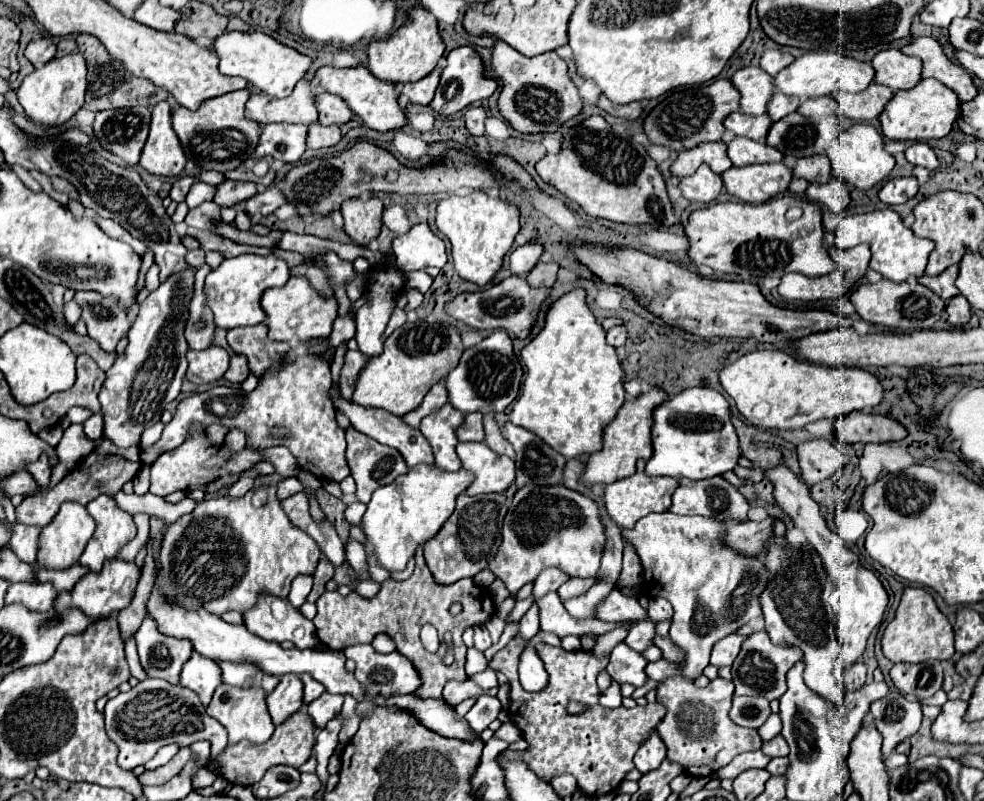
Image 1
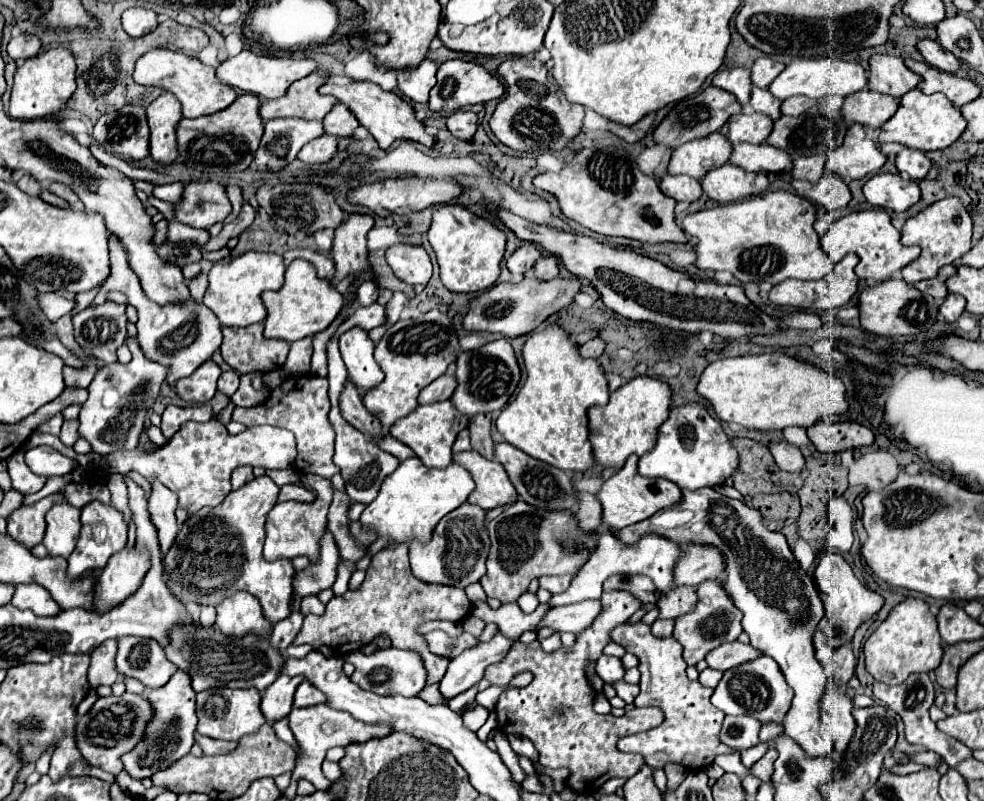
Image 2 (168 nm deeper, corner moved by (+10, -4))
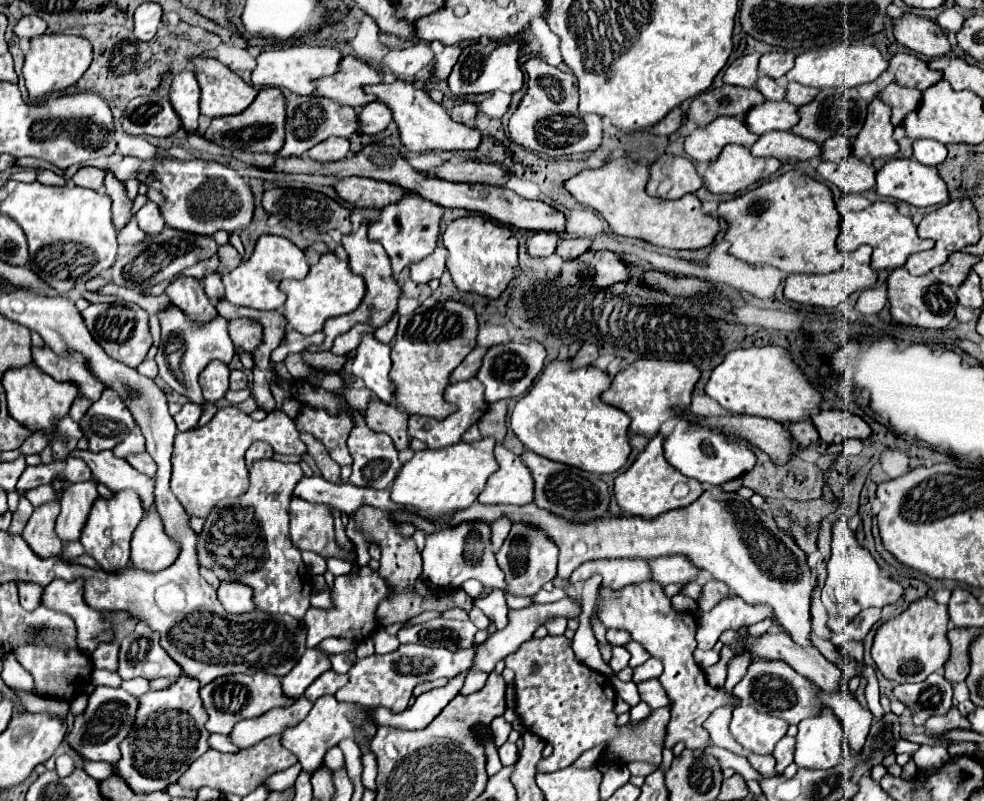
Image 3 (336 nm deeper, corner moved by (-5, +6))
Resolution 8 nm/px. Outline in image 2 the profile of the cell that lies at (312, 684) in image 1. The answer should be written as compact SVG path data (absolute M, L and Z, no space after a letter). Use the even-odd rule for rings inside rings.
M301 682L301 686L297 688L297 692L295 692L295 702L293 702L293 706L297 706L297 708L303 708L303 706L315 706L315 704L321 704L321 702L325 702L327 698L325 698L325 694L321 692L321 690L317 690L311 682Z

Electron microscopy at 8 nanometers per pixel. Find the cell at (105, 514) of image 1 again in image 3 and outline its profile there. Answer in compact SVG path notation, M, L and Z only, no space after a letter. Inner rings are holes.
M132 490L116 492L108 500L98 498L90 510L88 522L80 536L80 542L86 550L86 554L92 556L108 572L126 568L128 558L130 558L130 538L132 538L134 530L138 528L142 516L144 516L144 508L140 504L140 496L136 496L136 492L132 492Z

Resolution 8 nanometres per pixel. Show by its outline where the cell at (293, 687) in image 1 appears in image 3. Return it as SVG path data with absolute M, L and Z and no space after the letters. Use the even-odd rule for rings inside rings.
M308 648L298 664L282 678L284 694L292 700L298 700L304 690L326 670L330 670L328 656L324 652L316 652L316 648Z

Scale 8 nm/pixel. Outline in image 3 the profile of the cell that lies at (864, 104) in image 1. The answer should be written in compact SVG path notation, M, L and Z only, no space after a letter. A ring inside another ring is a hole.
M892 82L886 88L882 88L876 98L880 98L884 104L888 104L892 108L892 124L900 126L904 116L908 112L912 112L912 108L916 108L920 104L920 90L912 90L912 88L902 88L900 84Z

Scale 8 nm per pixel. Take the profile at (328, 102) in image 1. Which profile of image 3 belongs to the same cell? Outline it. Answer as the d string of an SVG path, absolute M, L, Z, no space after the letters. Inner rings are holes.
M374 100L362 108L358 108L358 126L364 134L378 134L382 132L388 124L392 122L392 114L388 112L388 108Z

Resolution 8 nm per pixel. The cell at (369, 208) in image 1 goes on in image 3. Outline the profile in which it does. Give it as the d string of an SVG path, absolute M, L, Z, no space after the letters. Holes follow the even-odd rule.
M362 222L356 232L350 232L350 234L346 234L346 236L342 236L342 246L346 248L346 252L348 252L348 256L350 256L350 260L348 260L350 270L352 270L354 274L358 274L358 276L364 278L364 282L366 282L366 294L364 294L360 306L358 306L354 312L350 312L348 316L332 318L332 320L328 320L328 322L324 324L324 330L322 330L322 332L324 332L326 340L328 340L328 336L330 336L332 342L334 342L336 336L348 332L356 322L368 322L368 324L372 324L372 326L382 326L382 324L386 324L386 322L392 318L392 314L396 312L396 304L398 304L398 296L400 296L400 286L398 286L398 282L392 278L390 256L386 254L386 250L384 250L378 242L374 242L374 240L368 238L368 226L370 226L368 222Z

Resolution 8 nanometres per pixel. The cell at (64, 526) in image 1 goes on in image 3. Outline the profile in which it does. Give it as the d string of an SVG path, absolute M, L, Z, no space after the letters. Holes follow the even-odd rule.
M94 480L70 484L64 490L64 494L60 498L62 510L56 520L56 534L62 542L80 540L80 532L84 528L84 522L88 520L90 508L96 498L98 498L98 492L96 492Z

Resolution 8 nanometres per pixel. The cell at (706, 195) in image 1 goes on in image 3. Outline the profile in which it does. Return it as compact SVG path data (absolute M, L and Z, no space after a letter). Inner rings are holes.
M664 154L650 166L650 182L646 186L646 192L672 200L688 192L696 192L702 188L702 184L702 176L696 172L694 164L688 158Z

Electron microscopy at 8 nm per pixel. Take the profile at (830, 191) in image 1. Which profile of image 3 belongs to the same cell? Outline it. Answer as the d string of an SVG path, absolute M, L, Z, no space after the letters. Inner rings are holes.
M848 156L844 158L840 164L832 164L832 162L820 162L820 166L816 168L816 172L826 180L836 184L838 188L842 188L848 194L854 192L866 192L876 184L876 172L872 168L872 164L858 160L856 156Z

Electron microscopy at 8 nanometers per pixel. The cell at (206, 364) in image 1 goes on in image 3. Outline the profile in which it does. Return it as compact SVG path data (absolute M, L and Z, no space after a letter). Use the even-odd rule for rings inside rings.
M220 360L210 362L202 370L198 380L200 380L200 388L202 388L206 402L216 402L228 392L228 376L230 376L230 368L228 368L228 364L224 364Z

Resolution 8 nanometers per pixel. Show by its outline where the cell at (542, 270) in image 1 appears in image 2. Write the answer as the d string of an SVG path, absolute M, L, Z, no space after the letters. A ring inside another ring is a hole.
M543 256L537 260L533 270L539 280L553 280L559 274L559 260L553 256Z

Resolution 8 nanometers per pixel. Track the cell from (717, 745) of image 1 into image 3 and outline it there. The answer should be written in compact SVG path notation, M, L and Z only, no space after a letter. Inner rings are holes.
M642 582L632 584L622 590L600 590L600 614L598 620L606 628L628 630L632 640L640 642L654 658L660 658L664 664L664 672L660 674L660 682L666 690L666 696L672 706L672 718L666 726L664 734L664 748L674 748L678 742L684 742L686 748L698 750L710 746L710 734L704 728L708 716L722 706L736 708L740 706L740 698L728 694L724 688L712 688L702 672L700 666L694 662L696 650L696 618L686 612L676 612L670 606L670 598L664 596L662 584L658 582Z

